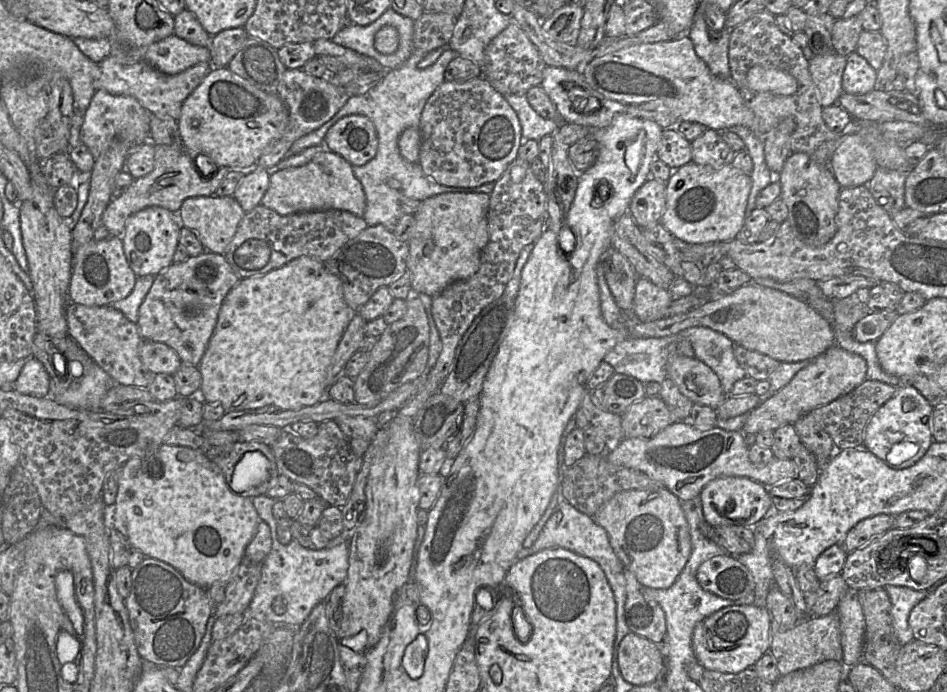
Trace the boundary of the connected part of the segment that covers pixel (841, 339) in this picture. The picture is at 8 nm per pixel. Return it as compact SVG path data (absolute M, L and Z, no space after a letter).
M855 293L831 301L834 307L835 344L865 359L867 364L866 380L877 380L894 387L901 386L900 378L888 374L882 369L877 358L875 341L858 342L853 337L855 324L871 312L867 304L861 302Z

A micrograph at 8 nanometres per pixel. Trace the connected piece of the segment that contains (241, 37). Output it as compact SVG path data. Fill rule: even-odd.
M244 27L229 28L211 36L209 45L213 67L227 67L248 38Z

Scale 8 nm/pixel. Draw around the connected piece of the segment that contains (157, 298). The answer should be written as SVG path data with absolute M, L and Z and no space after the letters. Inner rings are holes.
M204 251L181 263L172 263L156 275L139 307L136 324L141 337L165 343L175 350L182 363L198 366L213 334L222 302L239 280L222 254Z

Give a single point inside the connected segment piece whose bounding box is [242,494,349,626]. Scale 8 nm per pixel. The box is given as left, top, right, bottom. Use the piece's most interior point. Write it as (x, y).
(304, 577)

